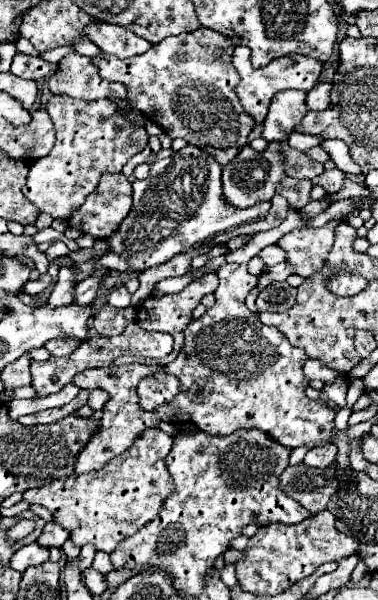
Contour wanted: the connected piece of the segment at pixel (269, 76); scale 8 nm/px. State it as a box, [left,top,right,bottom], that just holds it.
[232,47,322,125]

